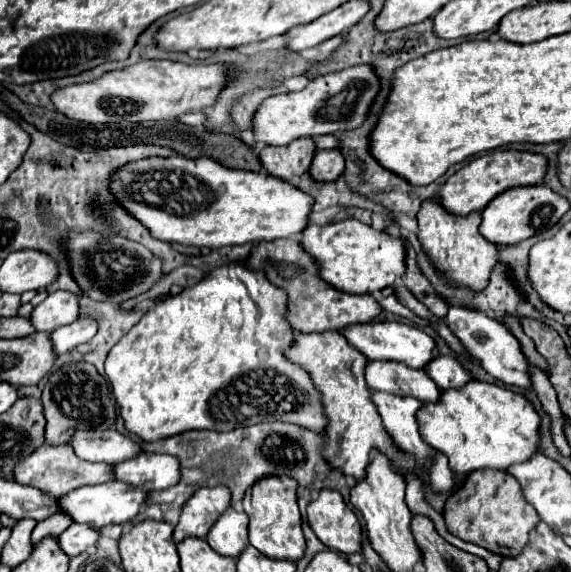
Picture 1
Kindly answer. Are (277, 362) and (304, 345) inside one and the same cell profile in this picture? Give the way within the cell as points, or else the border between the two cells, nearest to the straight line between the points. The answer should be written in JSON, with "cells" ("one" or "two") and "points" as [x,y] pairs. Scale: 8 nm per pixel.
{"cells":"two","points":[[297,331],[295,333],[294,345],[289,350],[286,350],[286,356],[289,361],[304,367],[311,376],[312,384],[316,385]]}

